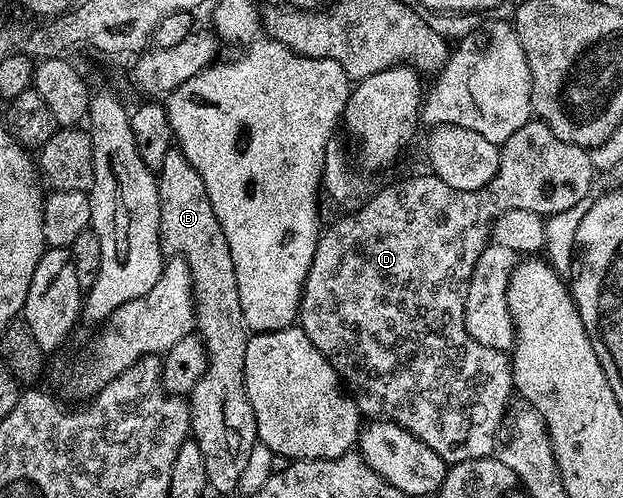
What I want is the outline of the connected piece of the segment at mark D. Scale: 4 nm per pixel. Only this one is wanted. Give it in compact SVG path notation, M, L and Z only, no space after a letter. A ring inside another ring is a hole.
M532 121L521 125L513 137L506 139L499 147L499 168L489 181L487 187L479 191L454 191L445 181L438 179L434 173L415 175L412 179L403 179L392 187L385 187L377 192L360 211L339 219L331 228L324 230L319 237L319 244L313 253L313 261L309 265L309 273L305 277L303 296L299 302L298 326L303 328L303 334L317 345L317 349L328 363L333 365L336 376L353 392L354 406L358 407L364 416L372 420L385 419L392 423L399 423L413 437L425 441L433 453L440 455L447 464L461 461L477 461L486 455L494 456L497 451L497 440L500 438L499 426L504 426L505 416L508 414L507 402L513 399L515 382L511 376L511 361L504 352L489 349L489 345L481 345L481 341L473 341L465 329L465 297L467 286L473 273L473 265L477 265L477 257L487 248L491 239L491 225L495 222L499 212L509 209L529 209L533 213L550 217L561 213L565 209L580 206L583 198L591 191L591 182L597 178L595 163L591 159L591 151L586 147L578 147L569 141L561 141L547 123Z

